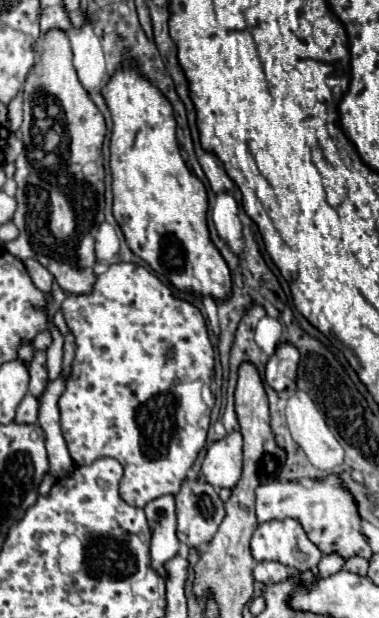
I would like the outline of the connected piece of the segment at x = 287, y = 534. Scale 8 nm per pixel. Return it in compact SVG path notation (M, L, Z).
M292 518L258 524L250 548L258 562L272 560L296 570L316 568L322 558L322 552L308 540L304 528Z

